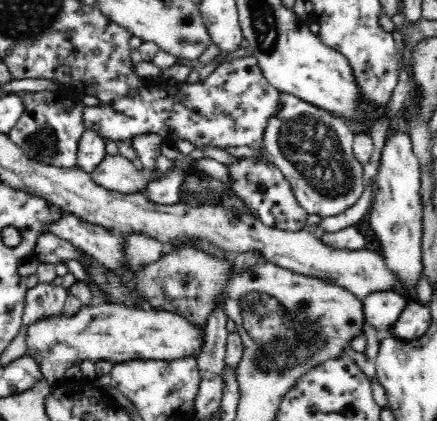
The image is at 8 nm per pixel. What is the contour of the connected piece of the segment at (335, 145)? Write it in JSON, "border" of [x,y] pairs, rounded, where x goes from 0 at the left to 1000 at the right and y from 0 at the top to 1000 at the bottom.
{"border":[[[638,223],[632,271],[609,295],[600,359],[664,435],[705,508],[741,518],[787,504],[831,456],[828,401],[805,363],[812,318],[783,285],[659,223]]]}

